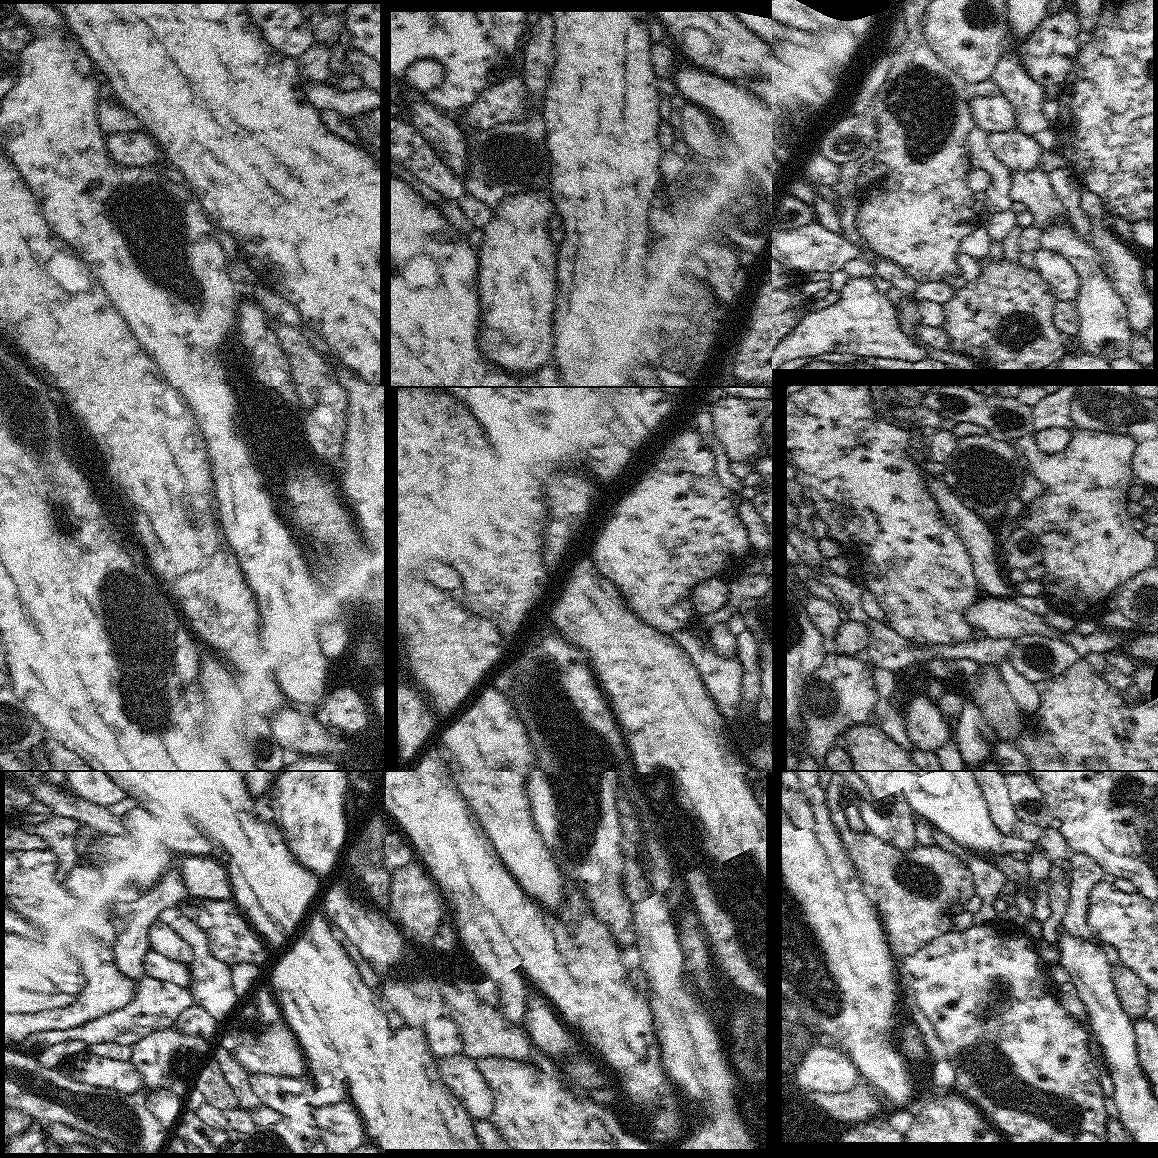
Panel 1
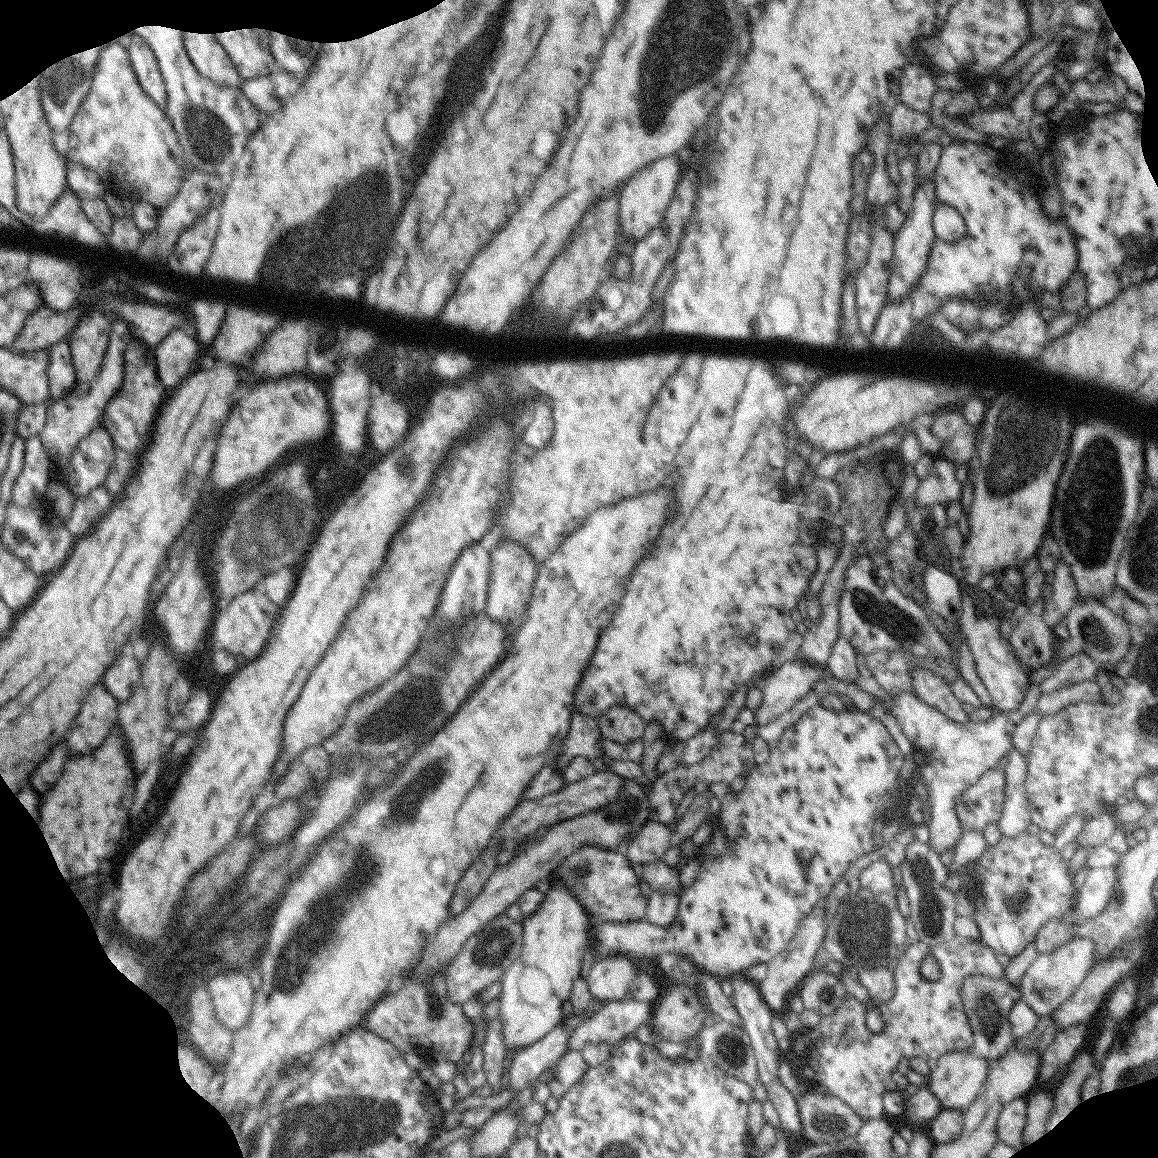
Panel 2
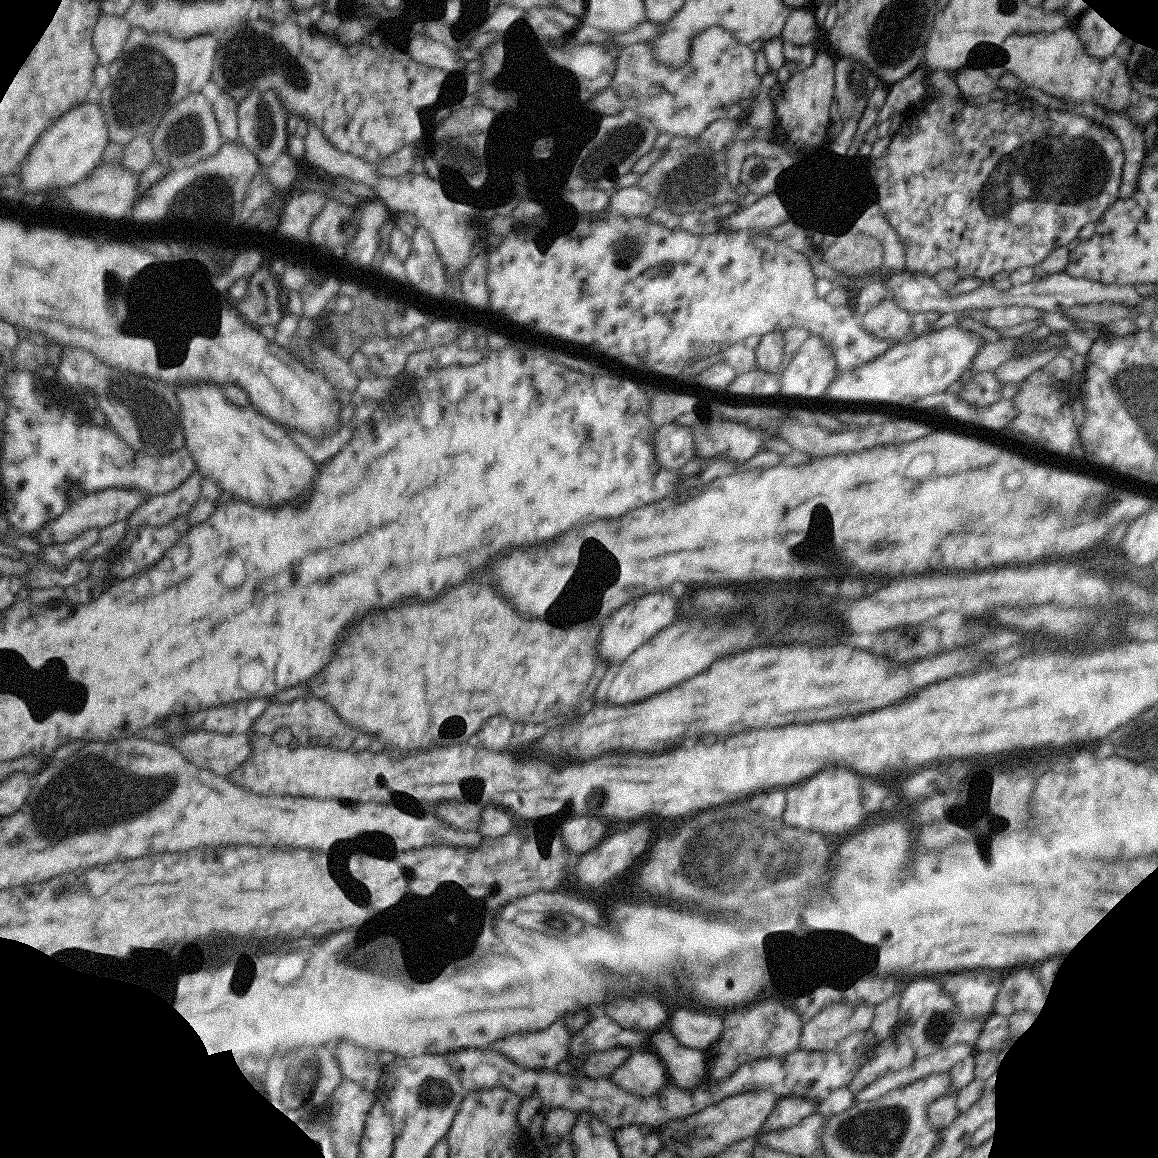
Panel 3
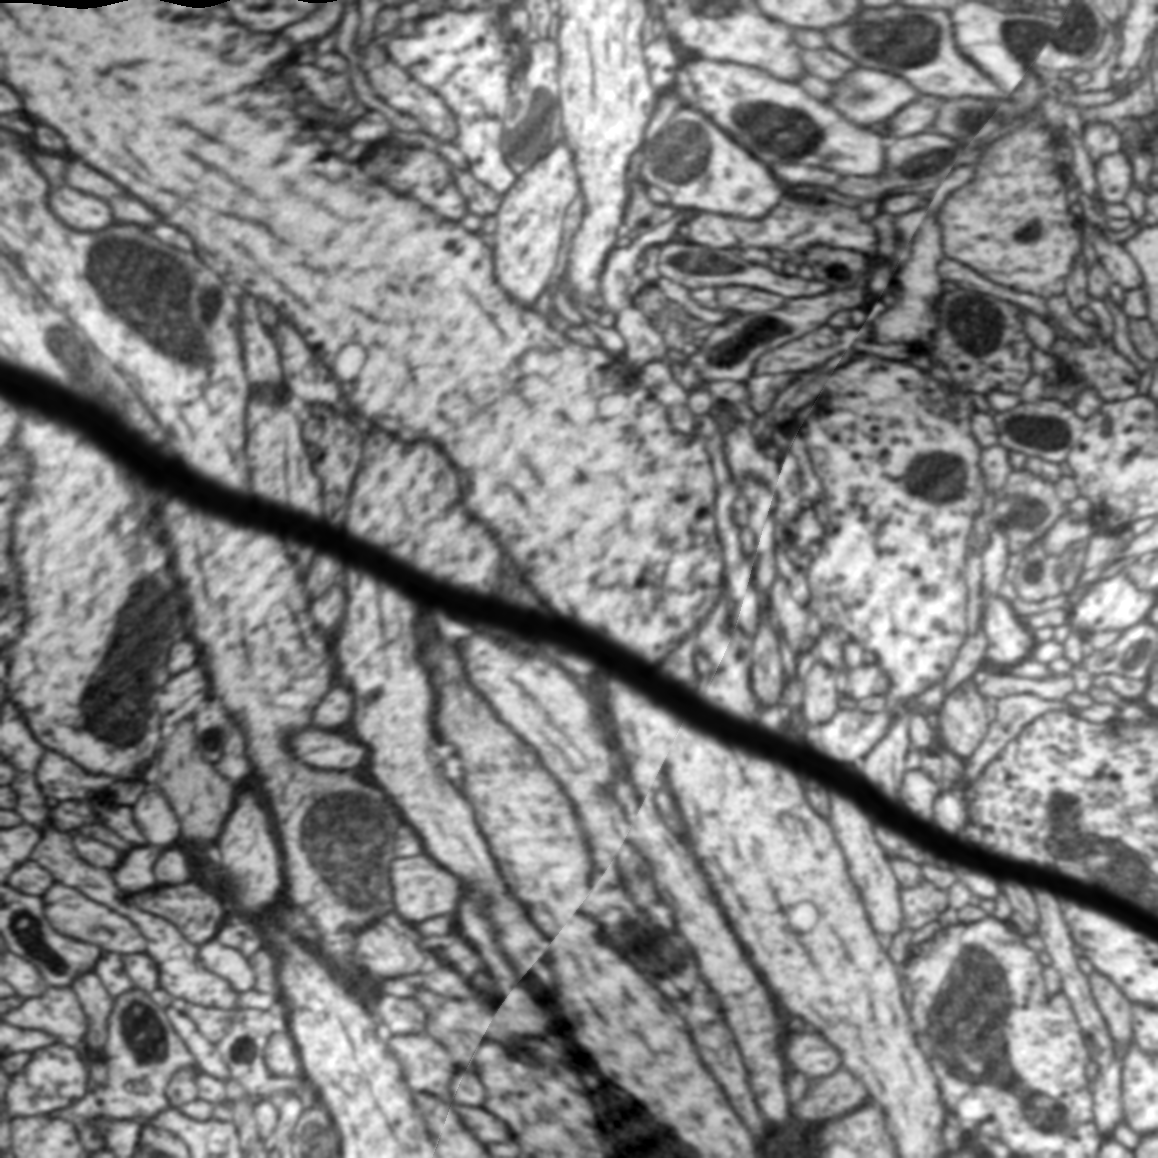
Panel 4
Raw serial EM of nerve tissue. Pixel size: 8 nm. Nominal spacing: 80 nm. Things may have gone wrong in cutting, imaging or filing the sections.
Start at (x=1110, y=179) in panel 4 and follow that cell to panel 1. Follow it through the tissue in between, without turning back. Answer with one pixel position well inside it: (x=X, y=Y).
(x=1020, y=153)

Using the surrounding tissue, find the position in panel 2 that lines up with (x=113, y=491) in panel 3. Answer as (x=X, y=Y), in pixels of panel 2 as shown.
(x=923, y=258)

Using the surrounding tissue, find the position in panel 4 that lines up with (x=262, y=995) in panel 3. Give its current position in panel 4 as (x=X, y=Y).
(x=91, y=518)

